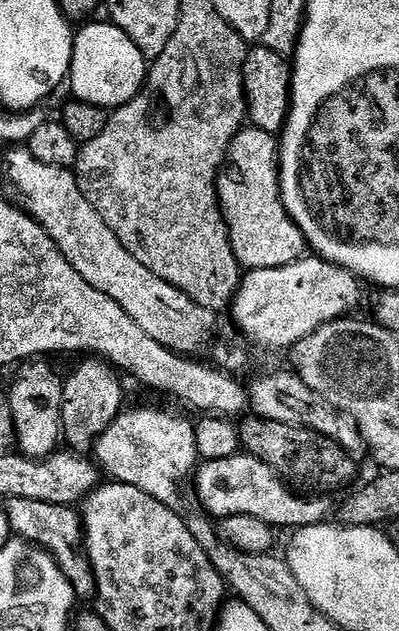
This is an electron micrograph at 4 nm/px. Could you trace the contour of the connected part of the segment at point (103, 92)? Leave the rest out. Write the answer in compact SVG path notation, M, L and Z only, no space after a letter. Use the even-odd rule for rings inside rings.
M85 23L85 28L75 33L72 41L72 68L68 71L67 83L72 84L71 95L75 99L105 110L115 110L140 95L148 79L150 62L117 24L103 23Z

